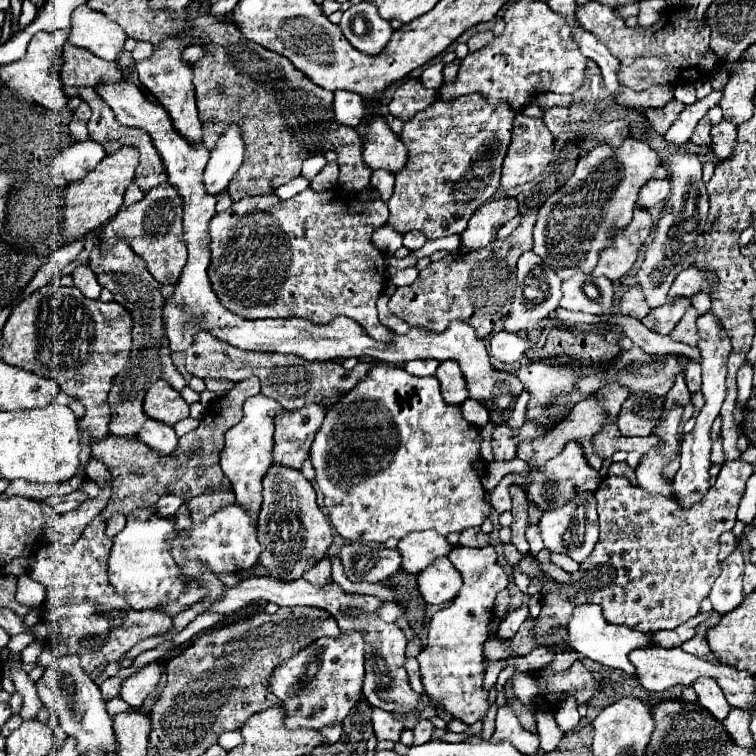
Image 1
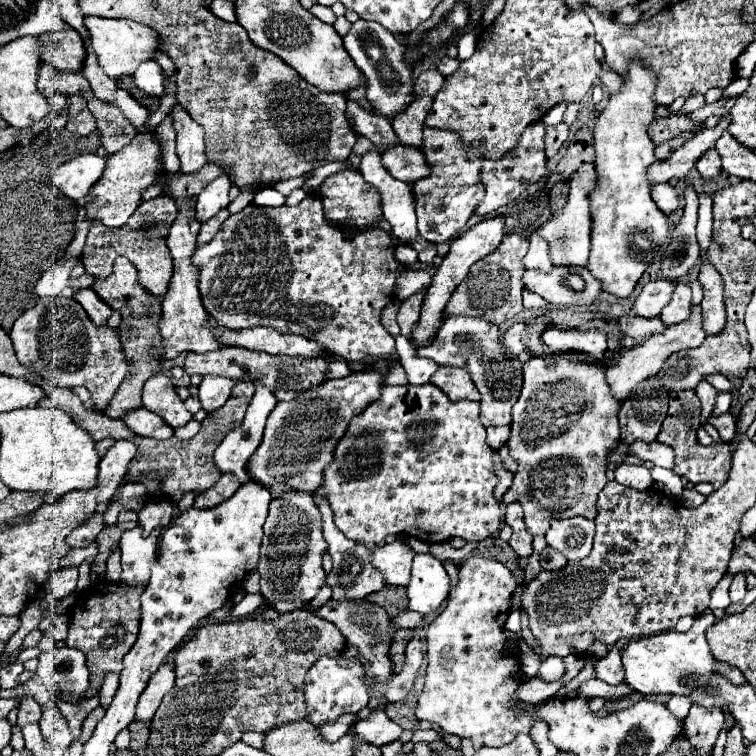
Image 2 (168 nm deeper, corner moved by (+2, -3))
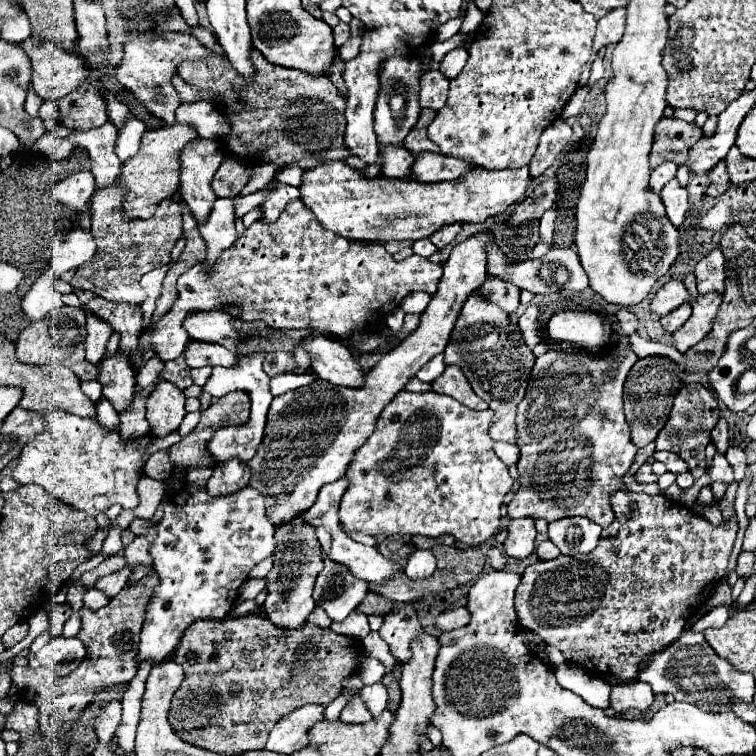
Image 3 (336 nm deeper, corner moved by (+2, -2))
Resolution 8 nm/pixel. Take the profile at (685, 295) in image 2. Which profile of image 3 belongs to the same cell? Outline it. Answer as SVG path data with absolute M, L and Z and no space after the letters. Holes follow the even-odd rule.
M683 303L677 309L673 309L671 313L667 313L665 317L661 317L661 325L667 333L673 333L677 331L677 327L681 327L689 319L689 315L691 315L691 305Z

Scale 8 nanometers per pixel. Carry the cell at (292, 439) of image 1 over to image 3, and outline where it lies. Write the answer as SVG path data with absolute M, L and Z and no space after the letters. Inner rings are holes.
M481 231L453 247L449 259L443 263L443 277L437 293L431 295L427 309L419 317L417 329L365 373L365 383L361 387L337 387L329 381L317 379L311 385L273 399L267 415L265 437L255 457L247 461L247 467L251 469L249 485L265 497L267 515L275 525L287 523L295 515L307 511L325 483L343 477L349 459L353 459L353 451L373 433L375 421L383 407L405 387L411 377L417 375L419 367L445 349L463 303L487 275L485 247L489 243L493 243L493 233Z

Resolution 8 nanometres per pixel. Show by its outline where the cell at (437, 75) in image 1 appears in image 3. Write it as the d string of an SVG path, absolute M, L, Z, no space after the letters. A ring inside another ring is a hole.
M435 69L425 71L421 75L421 91L419 91L421 107L429 107L433 111L441 109L447 99L447 89L449 89L449 79L441 75L441 71Z

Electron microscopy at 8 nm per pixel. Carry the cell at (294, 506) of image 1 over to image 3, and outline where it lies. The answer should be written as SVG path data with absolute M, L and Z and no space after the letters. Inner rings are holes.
M295 515L293 521L281 523L275 527L275 551L273 551L273 569L265 577L267 581L267 599L263 603L267 617L277 627L301 627L309 613L315 607L313 587L319 571L323 569L323 553L315 527L305 521L305 515Z

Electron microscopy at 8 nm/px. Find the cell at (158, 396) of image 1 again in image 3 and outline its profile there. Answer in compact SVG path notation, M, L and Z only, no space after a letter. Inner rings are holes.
M165 379L157 381L153 391L147 395L147 421L151 425L151 433L155 437L173 433L185 415L183 391Z

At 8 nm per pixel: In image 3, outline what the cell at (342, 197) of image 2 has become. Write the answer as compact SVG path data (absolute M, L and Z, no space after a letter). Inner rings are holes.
M345 161L323 163L321 167L313 167L313 171L305 171L303 185L299 189L301 199L309 209L313 209L325 229L355 241L417 241L429 237L437 227L447 223L483 223L487 217L499 215L509 205L517 203L531 183L529 167L501 171L473 167L465 175L441 183L389 177L367 179L361 173L363 171L349 167Z

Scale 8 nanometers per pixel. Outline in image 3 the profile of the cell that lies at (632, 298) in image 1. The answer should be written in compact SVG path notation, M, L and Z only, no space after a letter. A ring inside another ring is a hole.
M671 279L671 281L667 281L665 285L661 285L657 289L655 297L651 299L649 309L651 309L651 313L663 317L663 315L667 315L669 311L673 311L677 305L681 305L685 301L691 301L685 285L677 279Z

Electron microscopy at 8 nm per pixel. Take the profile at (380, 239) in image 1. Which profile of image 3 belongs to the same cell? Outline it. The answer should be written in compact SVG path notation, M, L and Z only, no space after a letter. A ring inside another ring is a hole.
M285 167L285 171L277 171L277 181L293 187L301 187L303 183L303 171L299 167Z

